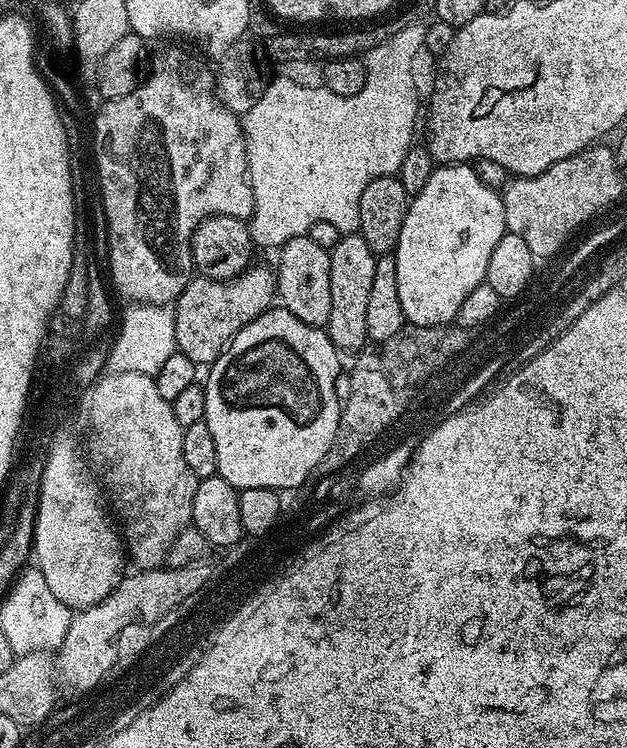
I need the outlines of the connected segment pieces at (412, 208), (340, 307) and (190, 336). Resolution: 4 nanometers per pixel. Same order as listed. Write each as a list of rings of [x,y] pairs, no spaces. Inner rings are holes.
[[[471,163],[433,167],[430,182],[411,197],[394,253],[405,321],[418,327],[451,325],[466,294],[485,283],[490,254],[505,231],[501,193],[485,184]]]
[[[344,234],[330,250],[330,318],[326,325],[328,337],[337,349],[363,349],[369,343],[366,330],[366,305],[374,282],[374,266],[378,257],[371,252],[359,234]]]
[[[258,264],[249,267],[235,280],[209,282],[203,278],[193,278],[188,281],[182,294],[174,301],[177,352],[198,366],[210,366],[245,326],[273,307],[278,296],[275,271],[264,264]]]

